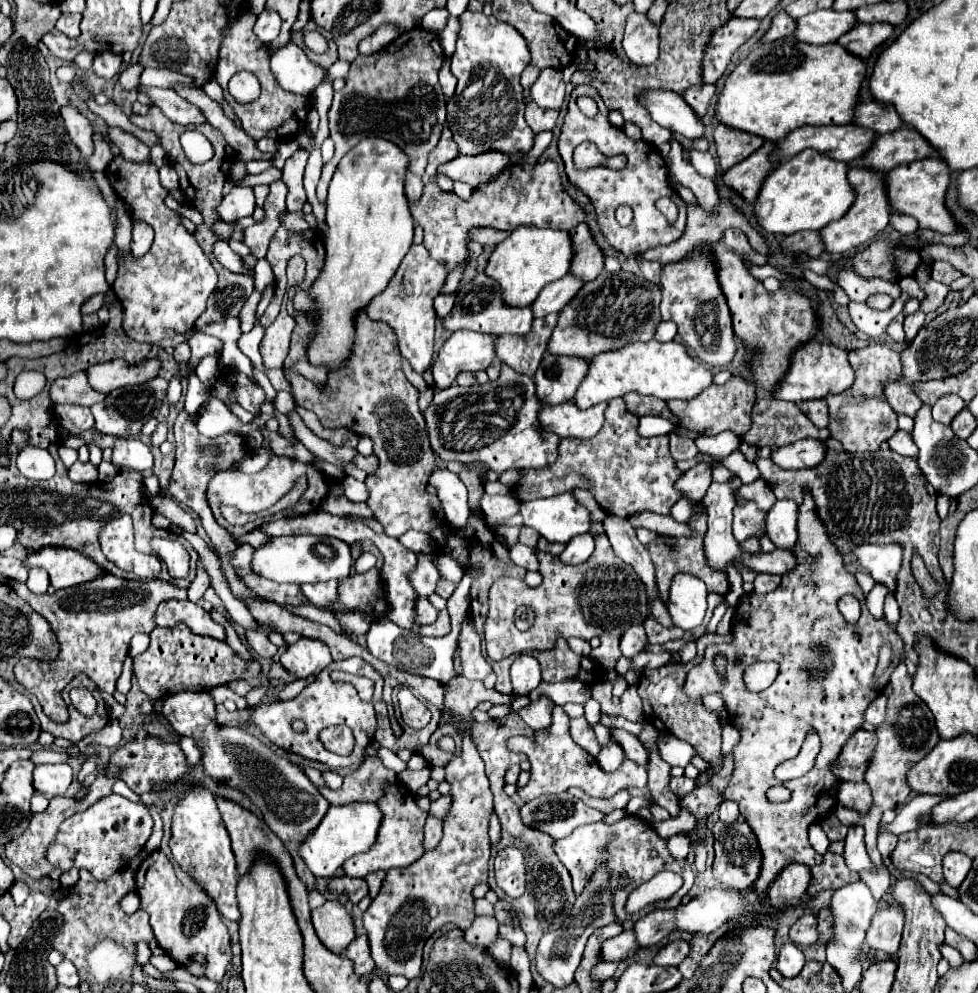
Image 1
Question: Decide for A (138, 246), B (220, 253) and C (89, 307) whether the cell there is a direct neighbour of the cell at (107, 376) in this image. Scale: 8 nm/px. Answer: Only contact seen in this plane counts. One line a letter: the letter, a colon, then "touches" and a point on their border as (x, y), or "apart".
A: apart
B: apart
C: apart

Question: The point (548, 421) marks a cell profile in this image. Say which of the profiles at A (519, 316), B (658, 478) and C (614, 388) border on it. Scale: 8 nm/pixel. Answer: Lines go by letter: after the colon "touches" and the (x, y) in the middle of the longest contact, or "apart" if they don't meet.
A: apart
B: touches (595, 433)
C: touches (588, 406)

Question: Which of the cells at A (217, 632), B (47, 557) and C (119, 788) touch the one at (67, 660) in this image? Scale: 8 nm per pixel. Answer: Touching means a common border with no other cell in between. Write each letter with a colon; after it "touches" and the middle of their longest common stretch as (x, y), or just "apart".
A: touches (162, 602)
B: touches (81, 582)
C: apart

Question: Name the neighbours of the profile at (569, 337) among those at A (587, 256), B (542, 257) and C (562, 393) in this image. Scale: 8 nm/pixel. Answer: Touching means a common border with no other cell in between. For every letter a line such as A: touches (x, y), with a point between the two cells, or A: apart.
A: touches (595, 277)
B: apart
C: touches (567, 355)

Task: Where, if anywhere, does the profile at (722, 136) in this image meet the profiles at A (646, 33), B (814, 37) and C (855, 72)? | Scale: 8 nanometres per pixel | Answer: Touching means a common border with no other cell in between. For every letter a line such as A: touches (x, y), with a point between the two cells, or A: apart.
A: apart
B: apart
C: touches (741, 131)

